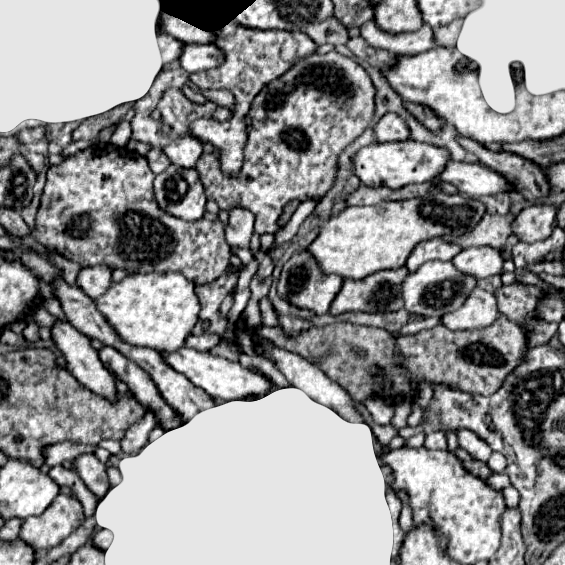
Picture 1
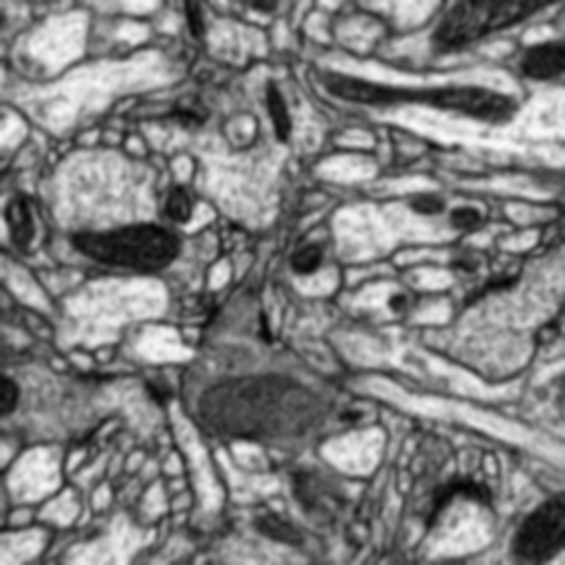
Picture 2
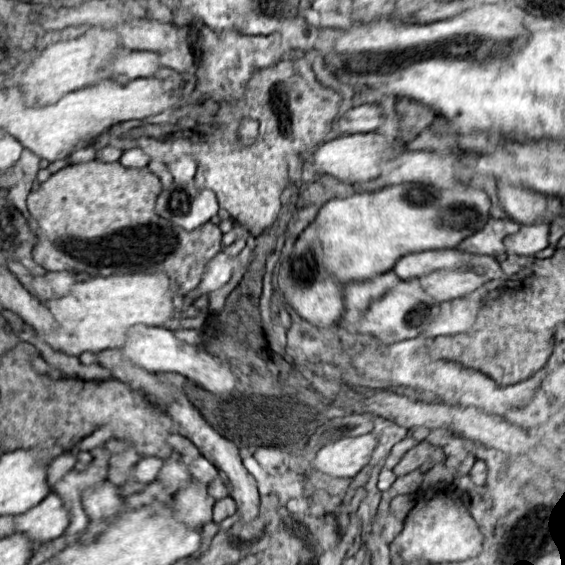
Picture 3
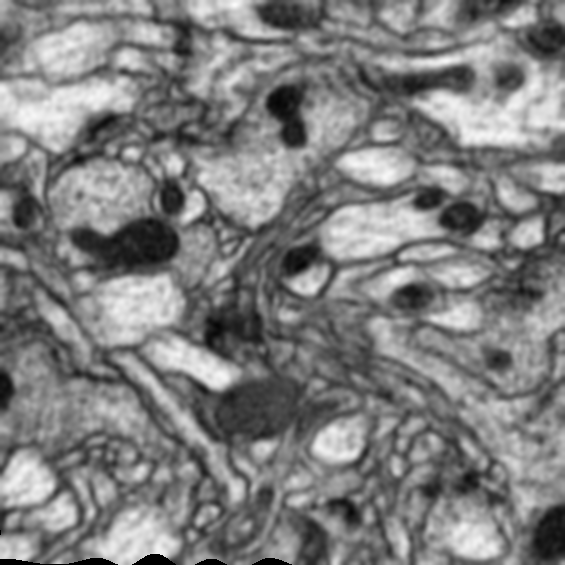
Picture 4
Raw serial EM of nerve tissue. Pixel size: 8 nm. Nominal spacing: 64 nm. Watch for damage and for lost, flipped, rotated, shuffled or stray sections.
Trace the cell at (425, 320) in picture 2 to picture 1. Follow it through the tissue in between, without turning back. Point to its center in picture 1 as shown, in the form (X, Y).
(479, 310)

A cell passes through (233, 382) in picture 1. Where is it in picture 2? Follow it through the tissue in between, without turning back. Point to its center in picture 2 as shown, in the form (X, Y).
(149, 343)

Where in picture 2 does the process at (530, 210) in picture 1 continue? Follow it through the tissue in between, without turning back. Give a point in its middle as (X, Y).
(522, 241)

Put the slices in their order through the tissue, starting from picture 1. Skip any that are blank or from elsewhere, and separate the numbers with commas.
1, 4, 3, 2

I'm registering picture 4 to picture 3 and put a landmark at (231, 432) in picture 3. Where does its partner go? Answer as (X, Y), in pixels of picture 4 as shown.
(222, 431)

